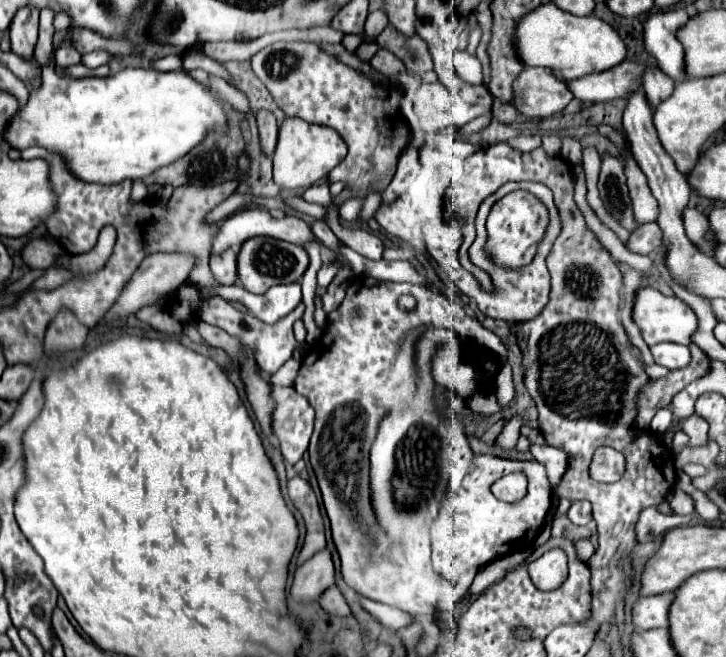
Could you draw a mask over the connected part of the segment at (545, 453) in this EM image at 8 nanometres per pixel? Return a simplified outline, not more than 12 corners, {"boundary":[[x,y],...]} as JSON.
{"boundary":[[532,444],[530,452],[546,466],[556,486],[568,466],[568,454],[548,444]]}

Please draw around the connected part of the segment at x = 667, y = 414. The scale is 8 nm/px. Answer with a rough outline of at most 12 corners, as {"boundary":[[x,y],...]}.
{"boundary":[[668,408],[656,412],[650,428],[662,434],[672,426],[672,412]]}

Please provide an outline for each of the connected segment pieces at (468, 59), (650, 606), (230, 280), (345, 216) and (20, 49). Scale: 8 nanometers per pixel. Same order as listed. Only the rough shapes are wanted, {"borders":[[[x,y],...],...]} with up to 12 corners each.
{"borders":[[[466,50],[454,52],[460,78],[482,84],[482,66]],[[672,594],[640,598],[632,606],[636,630],[666,628]],[[236,252],[210,256],[210,270],[220,284],[236,280]],[[344,200],[338,208],[342,220],[354,222],[362,200]],[[26,6],[10,24],[10,50],[30,60],[38,10]]]}

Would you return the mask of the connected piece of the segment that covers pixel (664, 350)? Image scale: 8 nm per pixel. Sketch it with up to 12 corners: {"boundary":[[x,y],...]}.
{"boundary":[[662,342],[650,346],[654,362],[668,370],[690,364],[688,346]]}

